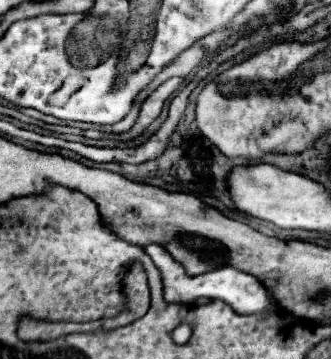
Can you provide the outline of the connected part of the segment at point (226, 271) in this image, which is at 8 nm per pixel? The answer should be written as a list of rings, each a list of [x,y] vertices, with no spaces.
[[[222,266],[216,270],[210,270],[206,274],[194,276],[194,278],[184,278],[184,282],[180,286],[176,286],[176,294],[164,294],[166,302],[194,302],[196,298],[204,296],[204,298],[218,298],[228,302],[238,314],[254,314],[254,312],[264,312],[270,302],[268,302],[268,294],[266,288],[262,286],[262,282],[258,282],[258,278],[234,270],[232,266]]]

